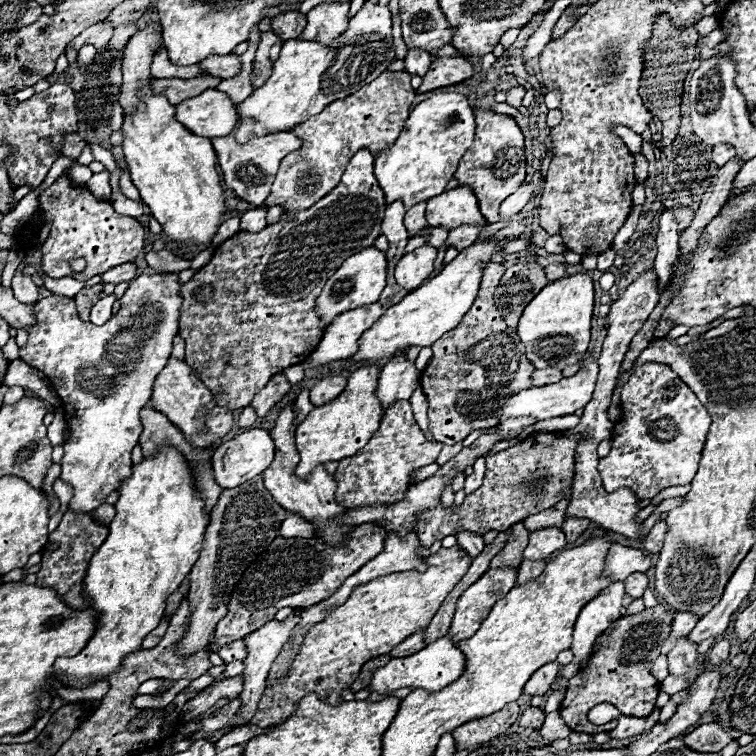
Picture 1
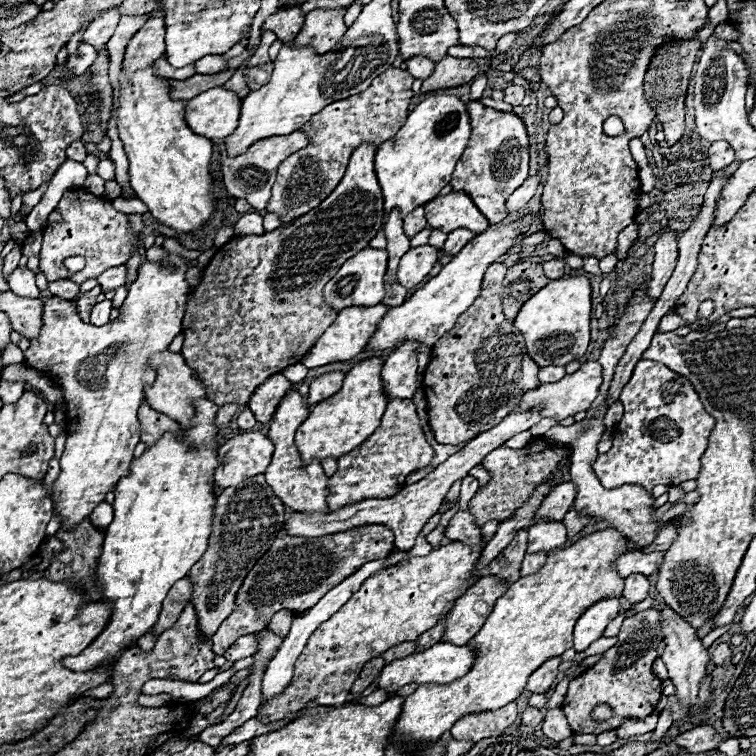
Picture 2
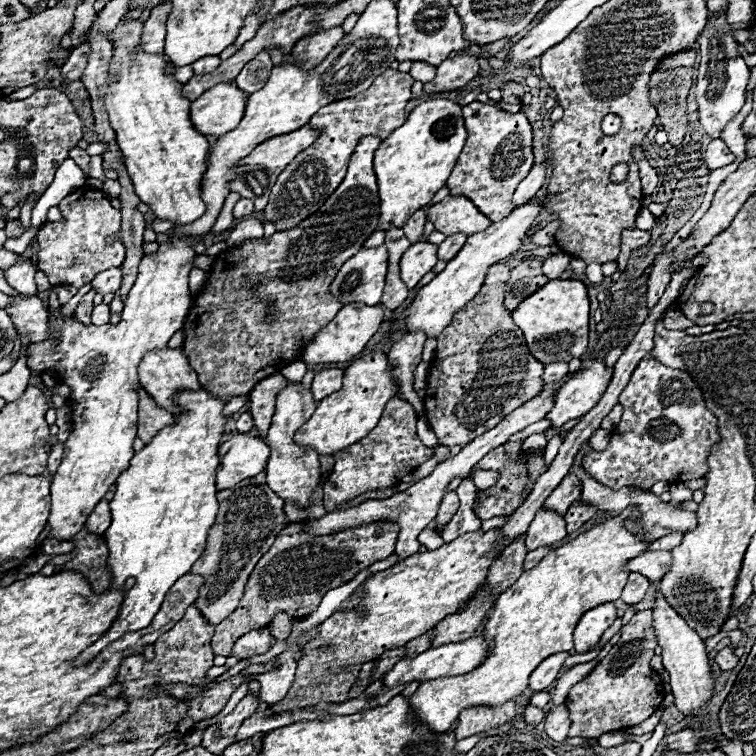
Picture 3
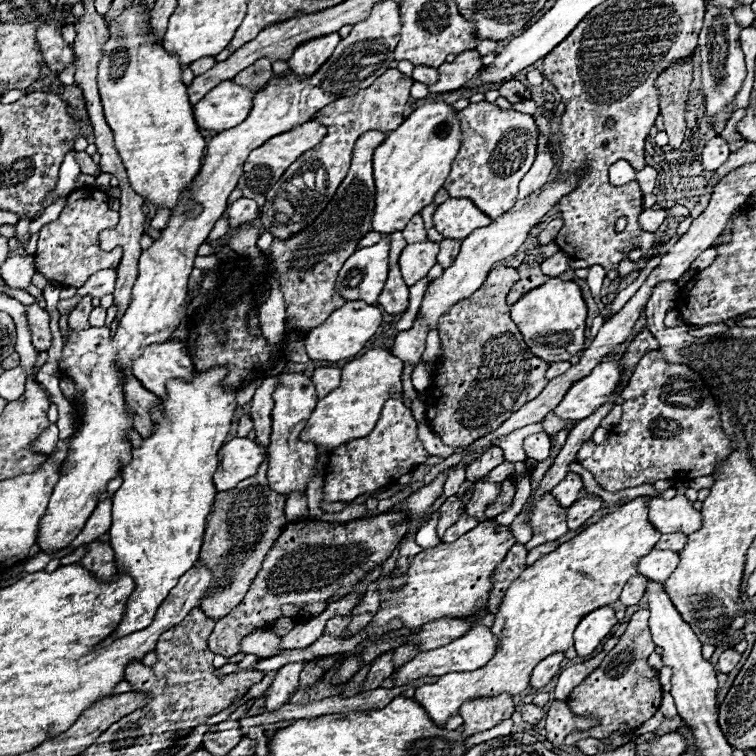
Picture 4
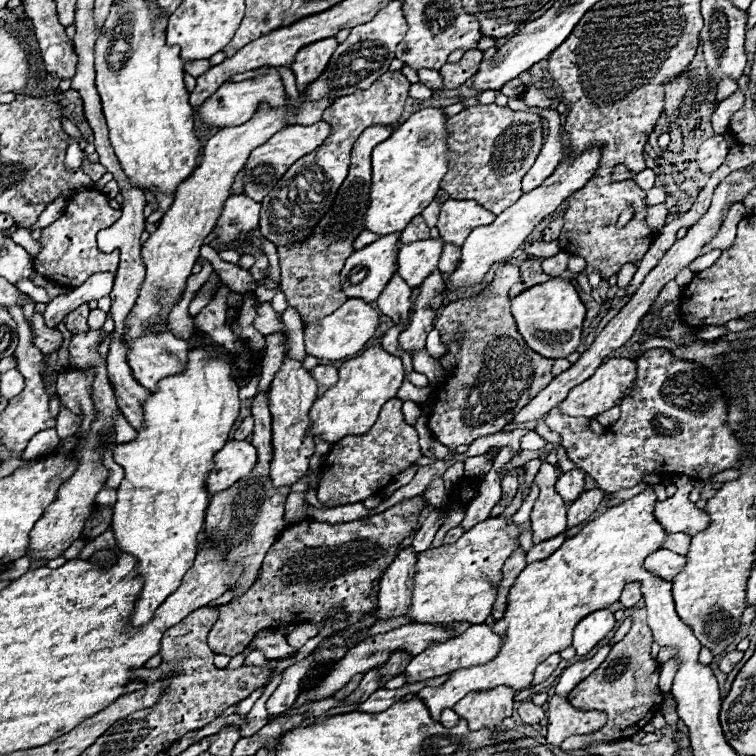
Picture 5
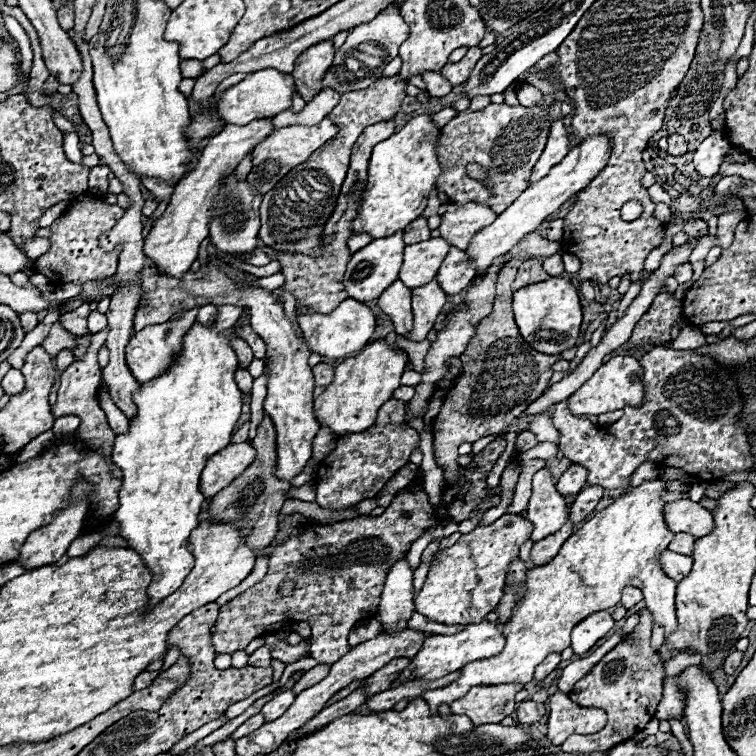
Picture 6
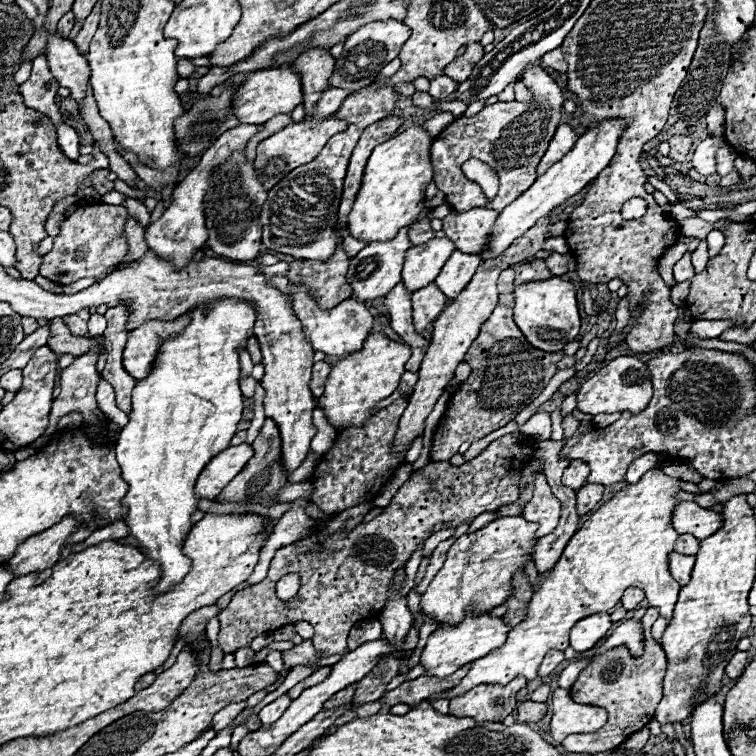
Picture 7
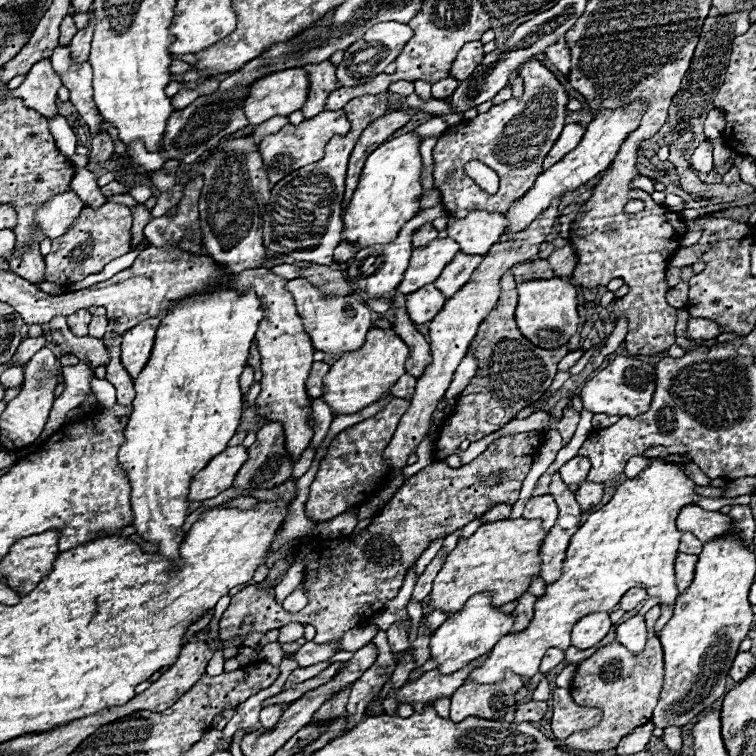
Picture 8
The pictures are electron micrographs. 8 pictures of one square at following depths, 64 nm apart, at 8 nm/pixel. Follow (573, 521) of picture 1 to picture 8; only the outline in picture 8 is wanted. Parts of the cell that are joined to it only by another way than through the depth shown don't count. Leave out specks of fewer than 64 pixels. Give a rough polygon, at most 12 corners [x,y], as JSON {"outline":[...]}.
{"outline":[[582,482],[576,500],[590,510],[602,498],[604,484]]}

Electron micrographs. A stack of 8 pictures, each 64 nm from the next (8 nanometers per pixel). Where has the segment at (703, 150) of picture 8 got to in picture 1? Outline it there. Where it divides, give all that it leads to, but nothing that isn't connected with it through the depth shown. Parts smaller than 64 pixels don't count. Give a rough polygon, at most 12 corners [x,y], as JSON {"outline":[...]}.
{"outline":[[718,144],[712,150],[716,166],[724,166],[736,154],[736,148]]}

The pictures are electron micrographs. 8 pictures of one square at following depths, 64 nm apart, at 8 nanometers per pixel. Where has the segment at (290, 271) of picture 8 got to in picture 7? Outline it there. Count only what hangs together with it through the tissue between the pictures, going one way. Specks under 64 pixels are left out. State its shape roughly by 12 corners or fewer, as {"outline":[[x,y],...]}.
{"outline":[[286,262],[258,266],[264,276],[286,276]]}

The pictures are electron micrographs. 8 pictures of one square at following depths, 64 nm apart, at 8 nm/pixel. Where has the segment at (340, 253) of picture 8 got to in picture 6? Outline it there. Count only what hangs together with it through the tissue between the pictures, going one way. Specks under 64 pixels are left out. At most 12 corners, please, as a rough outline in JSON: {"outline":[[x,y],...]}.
{"outline":[[356,234],[350,238],[352,254],[370,244],[370,234]]}

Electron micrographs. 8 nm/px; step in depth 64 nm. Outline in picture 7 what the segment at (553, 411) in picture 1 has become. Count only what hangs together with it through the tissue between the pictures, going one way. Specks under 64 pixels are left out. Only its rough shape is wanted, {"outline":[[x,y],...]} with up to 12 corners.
{"outline":[[618,356],[576,392],[586,414],[640,412],[652,396],[648,368]]}

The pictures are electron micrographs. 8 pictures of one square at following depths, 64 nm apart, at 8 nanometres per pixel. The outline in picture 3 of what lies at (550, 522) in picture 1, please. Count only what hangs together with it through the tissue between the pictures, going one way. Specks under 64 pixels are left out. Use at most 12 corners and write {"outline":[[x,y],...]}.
{"outline":[[568,474],[544,508],[560,516],[580,498],[578,478]]}

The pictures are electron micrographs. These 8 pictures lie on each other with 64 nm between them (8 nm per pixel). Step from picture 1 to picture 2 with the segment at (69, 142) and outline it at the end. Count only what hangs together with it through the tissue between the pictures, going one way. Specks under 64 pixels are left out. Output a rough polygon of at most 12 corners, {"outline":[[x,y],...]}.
{"outline":[[82,140],[72,142],[66,148],[70,160],[82,162],[86,148]]}

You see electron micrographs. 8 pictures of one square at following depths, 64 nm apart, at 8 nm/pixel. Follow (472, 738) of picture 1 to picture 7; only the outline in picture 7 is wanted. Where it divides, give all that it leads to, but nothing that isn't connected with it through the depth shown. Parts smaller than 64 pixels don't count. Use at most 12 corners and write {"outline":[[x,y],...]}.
{"outline":[[528,680],[480,684],[450,700],[452,716],[502,722]]}

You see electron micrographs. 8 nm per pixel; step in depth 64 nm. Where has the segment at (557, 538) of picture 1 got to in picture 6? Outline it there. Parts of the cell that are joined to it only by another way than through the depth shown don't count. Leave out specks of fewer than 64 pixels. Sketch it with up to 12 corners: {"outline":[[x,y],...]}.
{"outline":[[548,468],[534,474],[526,518],[534,542],[558,532],[568,512]]}

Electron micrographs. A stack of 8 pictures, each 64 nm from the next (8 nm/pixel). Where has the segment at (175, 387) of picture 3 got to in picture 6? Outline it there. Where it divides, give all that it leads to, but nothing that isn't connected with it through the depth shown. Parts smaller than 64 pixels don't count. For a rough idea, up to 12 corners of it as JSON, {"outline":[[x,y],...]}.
{"outline":[[199,307],[180,320],[130,336],[126,362],[140,384],[162,376],[196,322]]}

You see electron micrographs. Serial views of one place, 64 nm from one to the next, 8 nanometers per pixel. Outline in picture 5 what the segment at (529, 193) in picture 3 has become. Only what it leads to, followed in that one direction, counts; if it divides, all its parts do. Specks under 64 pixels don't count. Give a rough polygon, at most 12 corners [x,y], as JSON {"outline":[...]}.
{"outline":[[509,98],[512,110],[540,114],[550,124],[534,166],[522,178],[522,192],[538,188],[564,158],[560,114]]}

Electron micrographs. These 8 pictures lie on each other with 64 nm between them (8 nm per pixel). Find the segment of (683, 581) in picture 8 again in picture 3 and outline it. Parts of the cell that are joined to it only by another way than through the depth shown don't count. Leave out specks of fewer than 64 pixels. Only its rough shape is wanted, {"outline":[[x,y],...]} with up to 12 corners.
{"outline":[[668,550],[644,552],[624,564],[640,572],[660,580],[670,566]]}

